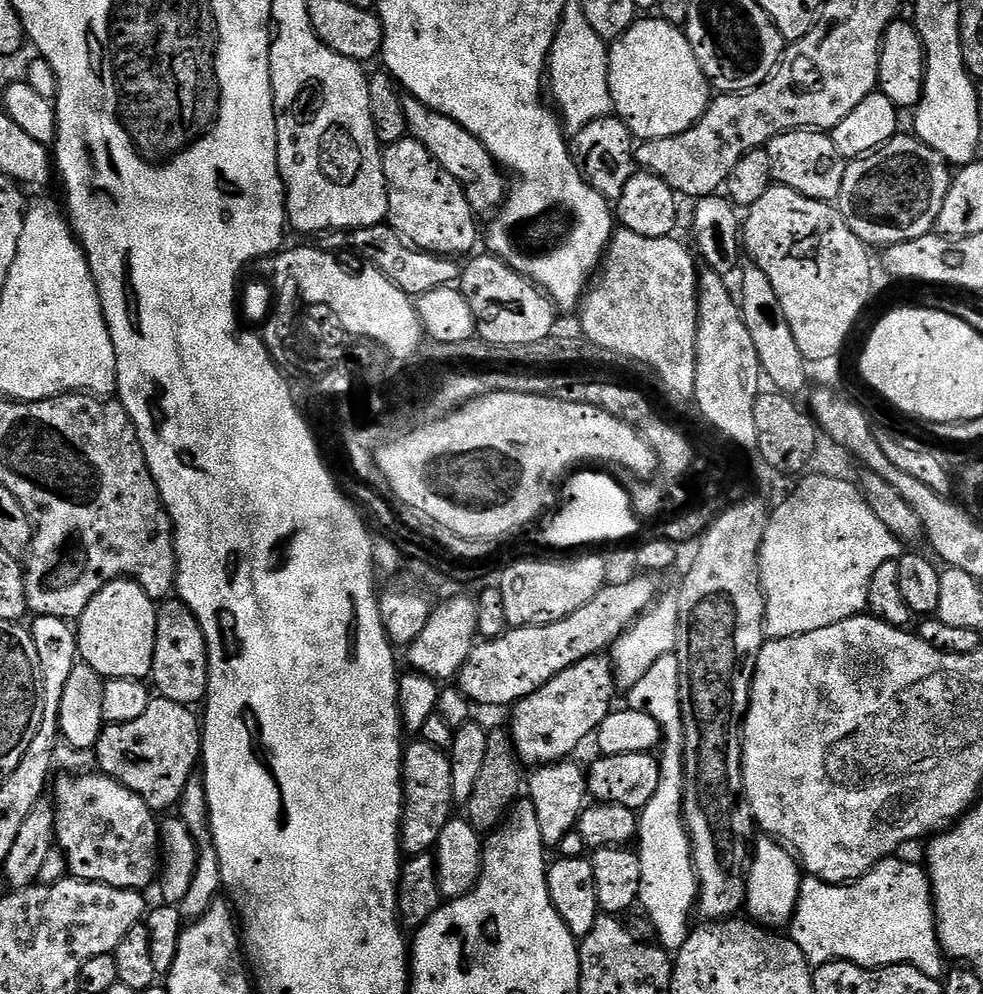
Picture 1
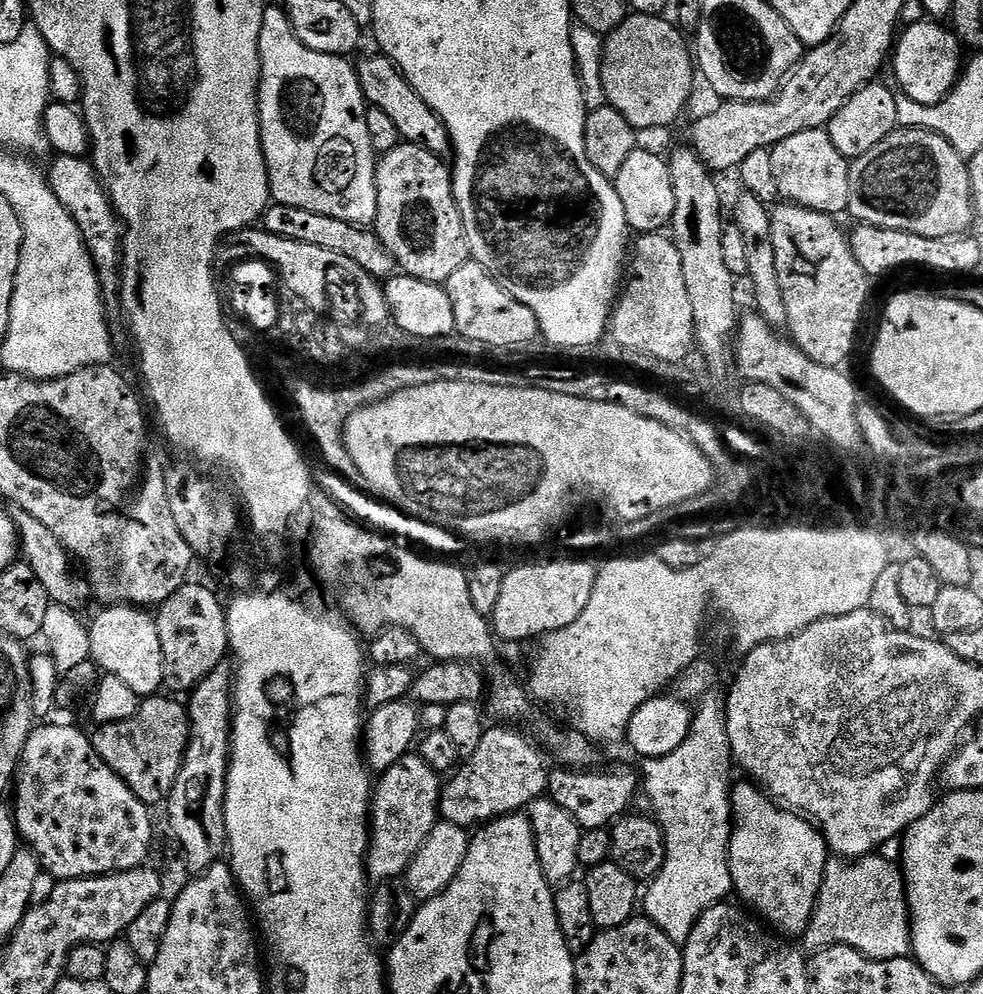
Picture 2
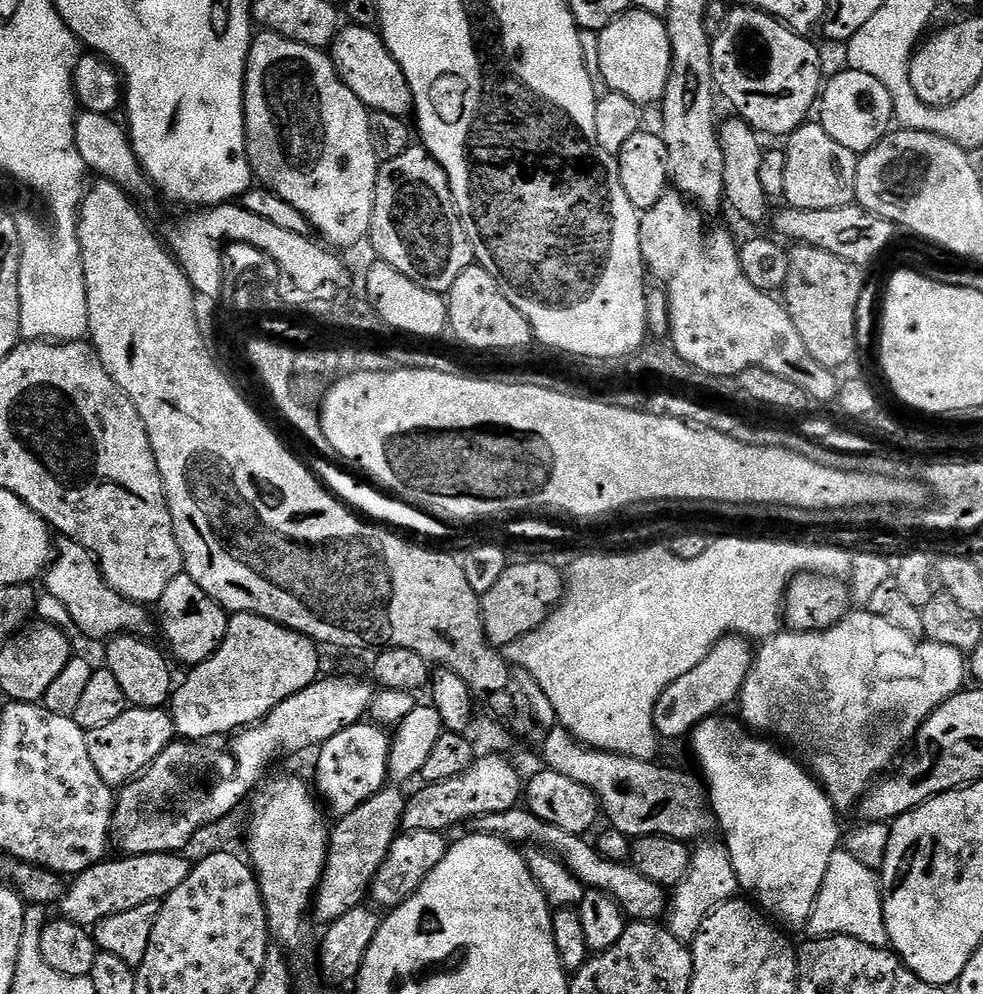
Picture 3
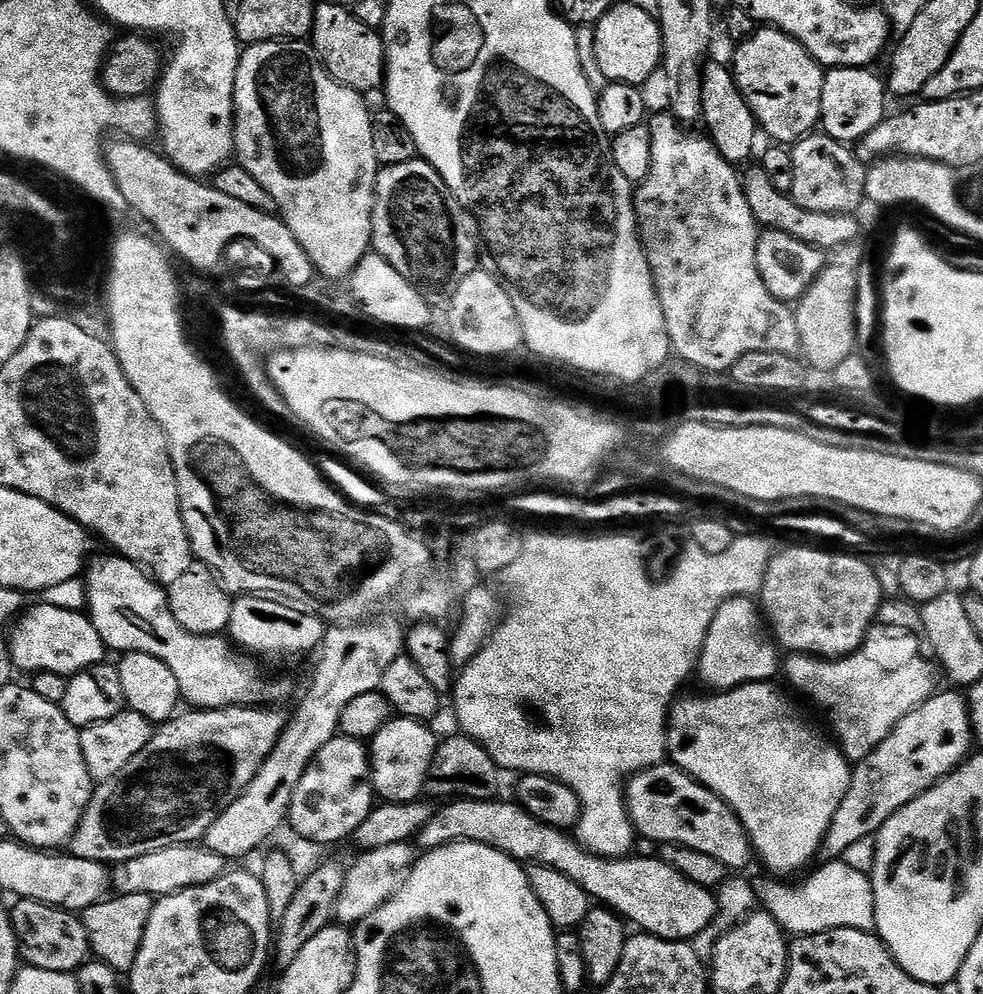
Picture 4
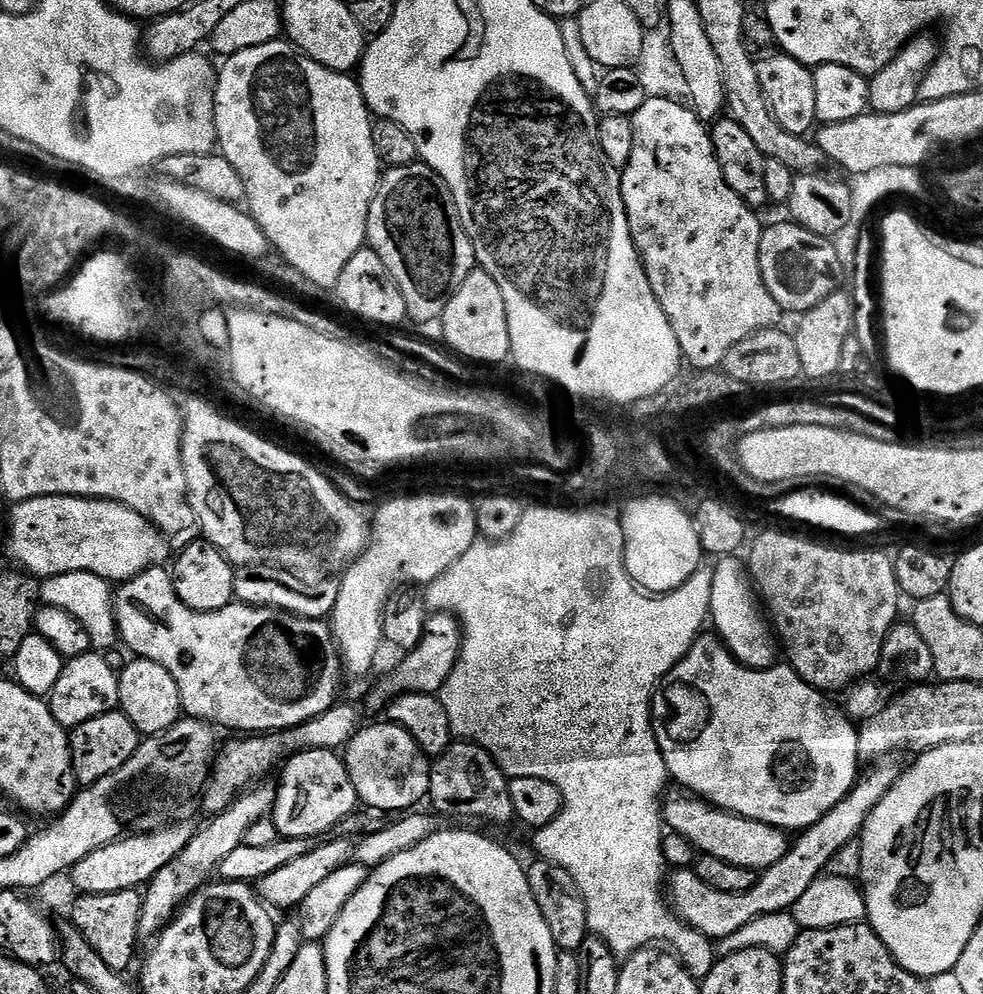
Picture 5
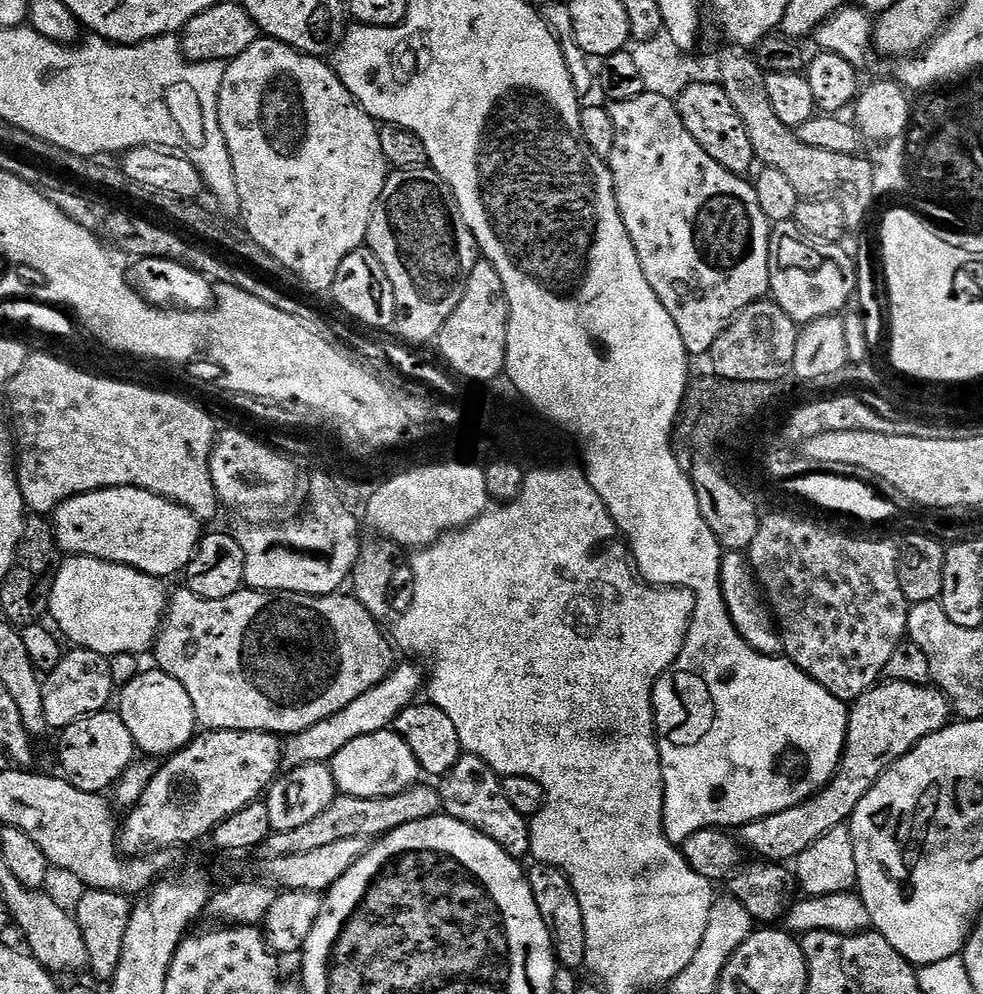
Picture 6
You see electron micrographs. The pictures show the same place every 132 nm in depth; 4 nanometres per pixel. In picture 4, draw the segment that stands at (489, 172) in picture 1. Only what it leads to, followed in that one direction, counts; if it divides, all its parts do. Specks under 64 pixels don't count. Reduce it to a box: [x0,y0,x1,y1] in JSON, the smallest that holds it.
[310,2,385,94]

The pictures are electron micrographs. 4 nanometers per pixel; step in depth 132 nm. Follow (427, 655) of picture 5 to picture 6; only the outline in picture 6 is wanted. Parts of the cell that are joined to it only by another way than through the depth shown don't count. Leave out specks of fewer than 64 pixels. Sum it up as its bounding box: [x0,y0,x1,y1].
[282,663,426,769]

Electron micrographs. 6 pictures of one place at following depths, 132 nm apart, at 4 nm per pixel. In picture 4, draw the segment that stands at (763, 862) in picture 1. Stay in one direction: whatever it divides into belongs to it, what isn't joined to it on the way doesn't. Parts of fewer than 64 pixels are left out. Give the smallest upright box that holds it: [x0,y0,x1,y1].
[668,683,853,878]

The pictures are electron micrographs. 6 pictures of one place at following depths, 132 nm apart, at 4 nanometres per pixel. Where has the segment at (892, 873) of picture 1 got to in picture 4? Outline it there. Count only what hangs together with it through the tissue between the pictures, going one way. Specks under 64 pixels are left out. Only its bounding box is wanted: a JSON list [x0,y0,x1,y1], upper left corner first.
[751,859,876,937]

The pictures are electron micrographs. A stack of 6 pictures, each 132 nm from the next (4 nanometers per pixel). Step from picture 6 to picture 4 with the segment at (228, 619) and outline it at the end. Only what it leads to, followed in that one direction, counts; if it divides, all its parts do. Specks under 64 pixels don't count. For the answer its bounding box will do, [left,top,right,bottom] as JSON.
[84,554,288,710]

